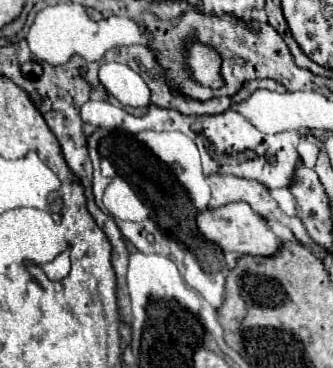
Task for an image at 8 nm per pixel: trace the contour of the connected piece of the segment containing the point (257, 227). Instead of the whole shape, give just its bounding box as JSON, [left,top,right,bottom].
[196,202,282,261]

